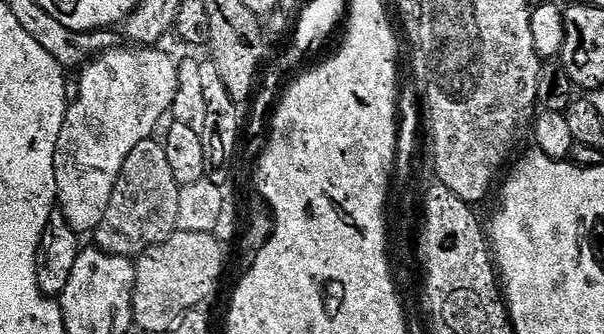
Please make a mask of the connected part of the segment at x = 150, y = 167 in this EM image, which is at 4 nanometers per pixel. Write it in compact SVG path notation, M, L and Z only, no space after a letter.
M152 138L133 146L129 158L125 158L109 206L93 233L93 244L99 251L108 252L110 256L137 258L176 231L177 198L181 186L169 170L166 147L157 141Z

